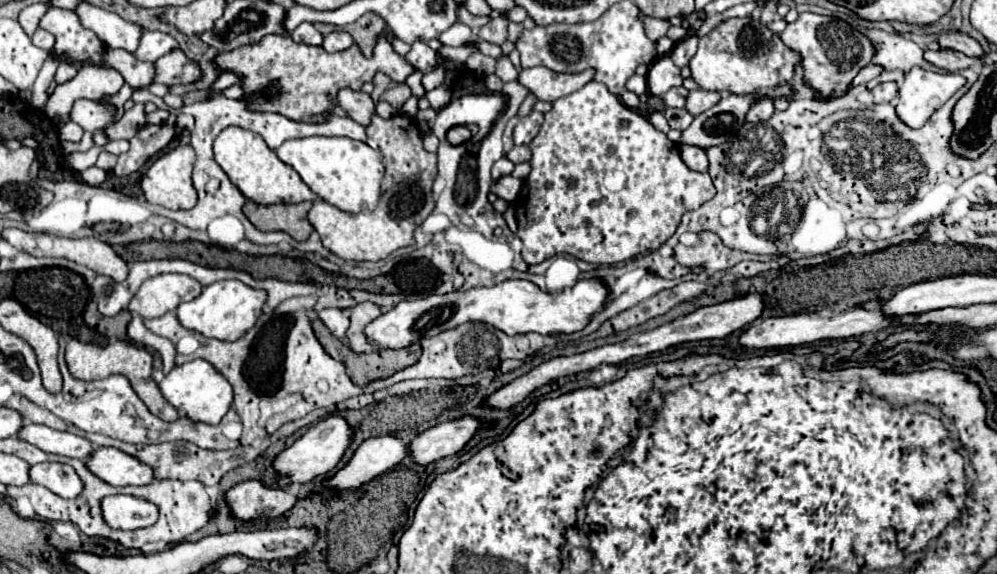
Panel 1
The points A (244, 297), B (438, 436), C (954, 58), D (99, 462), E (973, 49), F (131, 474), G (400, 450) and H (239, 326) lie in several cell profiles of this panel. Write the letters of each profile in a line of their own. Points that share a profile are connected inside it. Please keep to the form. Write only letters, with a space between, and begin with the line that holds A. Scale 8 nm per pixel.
A H
B
C
D F
E
G

